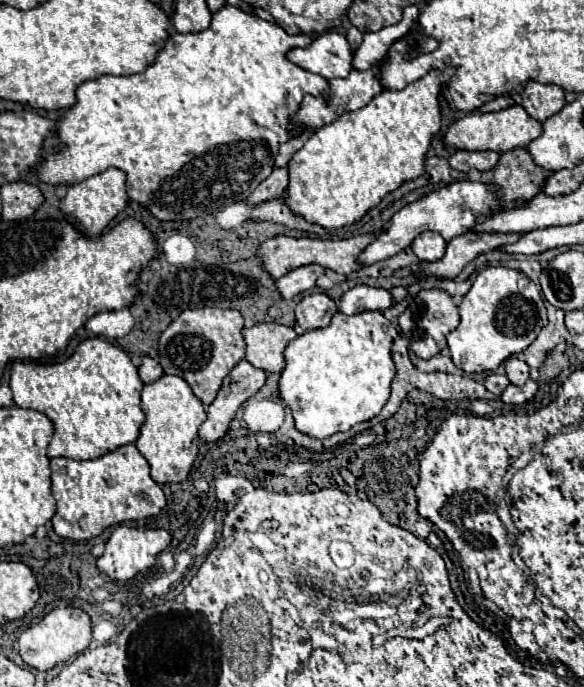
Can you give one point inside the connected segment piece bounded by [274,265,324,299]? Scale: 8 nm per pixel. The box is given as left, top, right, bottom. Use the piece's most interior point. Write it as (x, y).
(304, 278)

